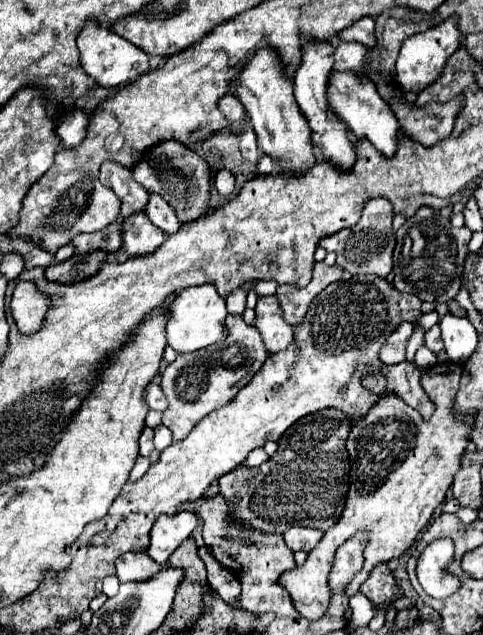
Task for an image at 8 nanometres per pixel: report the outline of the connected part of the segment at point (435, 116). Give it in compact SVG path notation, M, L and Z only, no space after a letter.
M373 76L373 82L377 84L381 98L391 104L391 110L395 112L401 130L407 136L413 136L413 140L431 146L451 134L455 118L461 110L461 102L445 102L445 104L431 102L425 104L423 108L417 108L415 104L409 104L405 100L395 100L393 86L389 86L387 80Z

